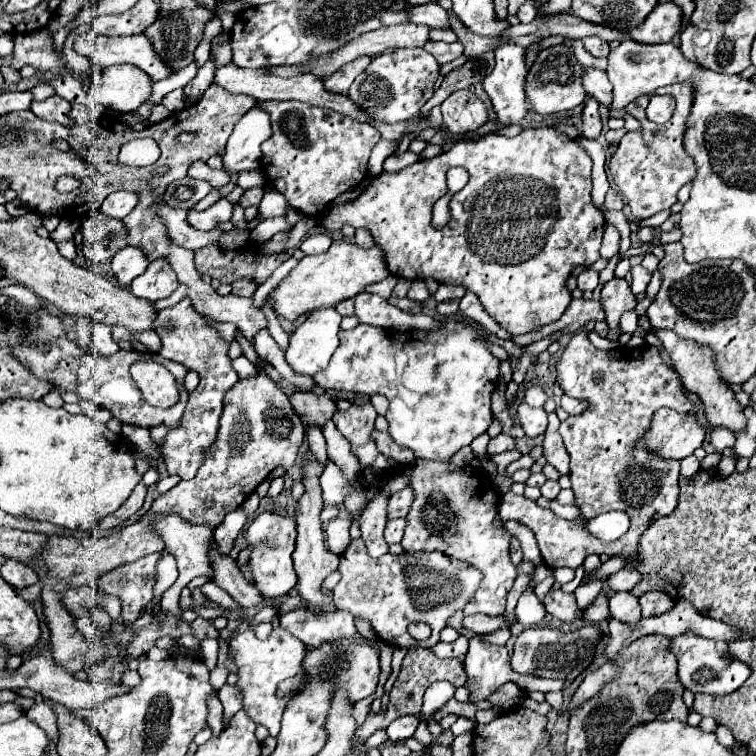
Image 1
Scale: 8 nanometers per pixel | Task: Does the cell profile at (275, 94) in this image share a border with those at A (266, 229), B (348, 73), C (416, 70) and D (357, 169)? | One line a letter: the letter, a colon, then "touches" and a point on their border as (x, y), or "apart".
A: apart
B: touches (331, 90)
C: touches (356, 104)
D: touches (319, 106)

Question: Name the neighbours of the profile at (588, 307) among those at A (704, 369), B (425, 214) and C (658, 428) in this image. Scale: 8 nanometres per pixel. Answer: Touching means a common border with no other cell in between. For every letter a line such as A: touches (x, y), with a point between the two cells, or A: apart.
A: apart
B: touches (546, 324)
C: apart

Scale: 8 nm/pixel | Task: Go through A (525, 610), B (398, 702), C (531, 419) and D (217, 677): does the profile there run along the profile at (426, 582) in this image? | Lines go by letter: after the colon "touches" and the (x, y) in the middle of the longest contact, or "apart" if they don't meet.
A: apart
B: touches (419, 646)
C: apart
D: apart

